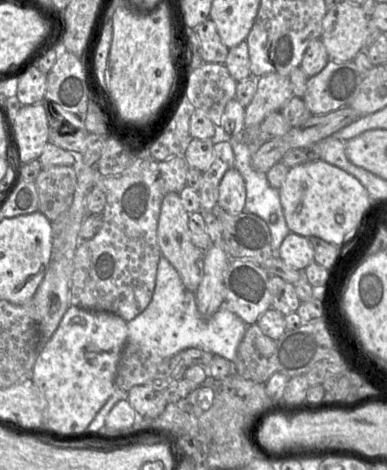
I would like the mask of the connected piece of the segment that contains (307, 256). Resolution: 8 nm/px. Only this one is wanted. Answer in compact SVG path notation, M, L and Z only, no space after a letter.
M292 232L283 240L278 250L278 257L298 271L304 271L315 262L314 248L309 238Z

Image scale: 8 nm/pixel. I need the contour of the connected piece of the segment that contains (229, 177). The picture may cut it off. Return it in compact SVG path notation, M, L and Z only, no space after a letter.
M236 168L229 169L218 187L217 206L229 214L243 212L246 202L245 181Z

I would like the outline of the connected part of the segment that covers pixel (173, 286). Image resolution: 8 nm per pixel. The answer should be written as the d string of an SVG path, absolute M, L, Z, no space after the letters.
M162 255L149 305L127 322L128 340L137 343L151 361L162 361L188 348L200 348L234 362L246 329L245 322L226 307L210 318L203 318L197 309L195 293L186 289L176 269Z

